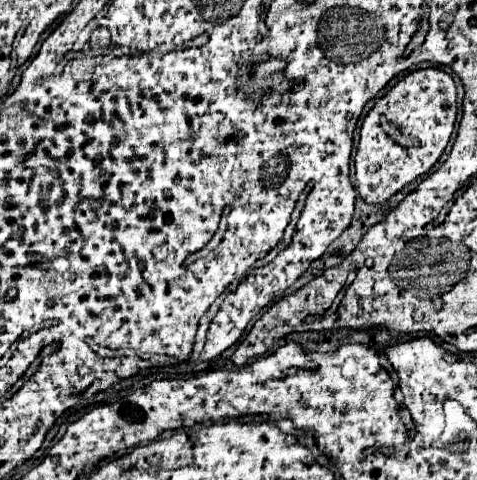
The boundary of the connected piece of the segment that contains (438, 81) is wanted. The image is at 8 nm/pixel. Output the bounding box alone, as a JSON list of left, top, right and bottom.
[354,69,456,205]

